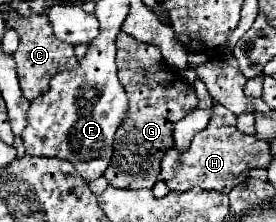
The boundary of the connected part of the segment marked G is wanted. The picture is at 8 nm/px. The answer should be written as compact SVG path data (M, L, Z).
M120 33L116 39L118 77L126 89L130 111L114 139L114 157L104 177L118 189L152 189L160 175L164 151L172 145L174 123L196 109L198 99L192 85L182 81L176 71L164 69L162 53L154 45L138 43L134 37Z

